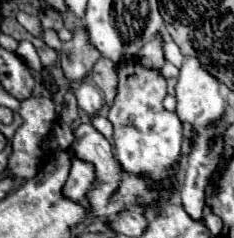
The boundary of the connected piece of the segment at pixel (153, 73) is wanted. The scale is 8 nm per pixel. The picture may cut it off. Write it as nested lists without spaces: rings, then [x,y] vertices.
[[[131,59],[131,61],[127,61],[127,63],[123,63],[121,65],[121,71],[117,69],[117,77],[119,77],[119,85],[117,85],[117,97],[115,97],[115,103],[113,103],[113,107],[109,109],[109,121],[113,123],[113,127],[115,127],[115,135],[113,135],[113,145],[115,145],[115,153],[117,153],[117,159],[119,159],[119,163],[123,165],[123,169],[125,171],[129,171],[129,173],[135,173],[135,175],[143,175],[143,173],[147,173],[147,175],[151,175],[155,181],[157,181],[157,185],[163,185],[163,187],[167,187],[169,185],[169,181],[167,181],[167,177],[171,175],[171,173],[177,173],[177,171],[173,171],[173,167],[179,163],[179,159],[181,159],[181,143],[183,143],[183,123],[179,121],[179,117],[177,117],[177,113],[171,113],[171,111],[167,111],[165,107],[163,107],[163,99],[165,99],[165,95],[167,95],[167,79],[161,75],[161,71],[159,69],[149,69],[149,67],[145,67],[145,65],[141,65],[139,63],[139,59]]]

